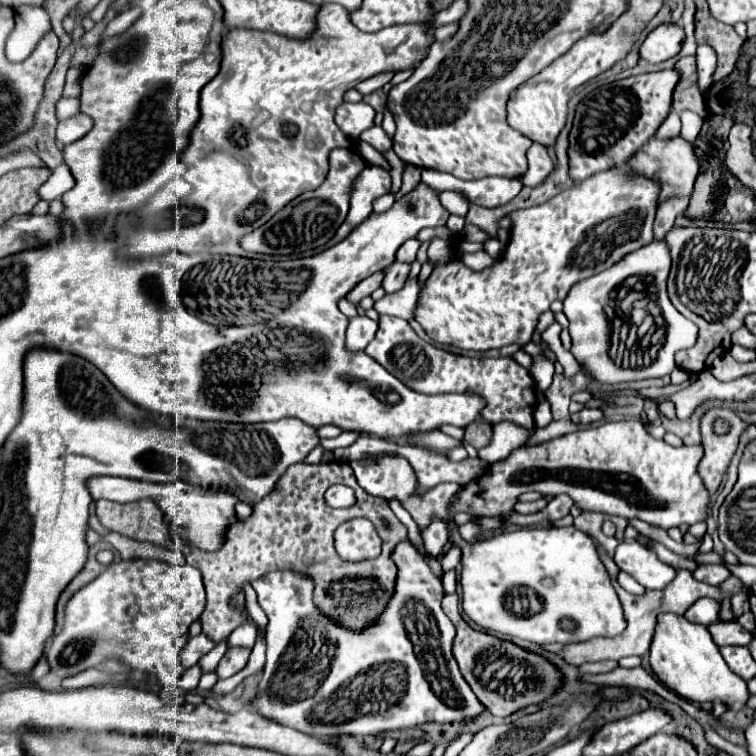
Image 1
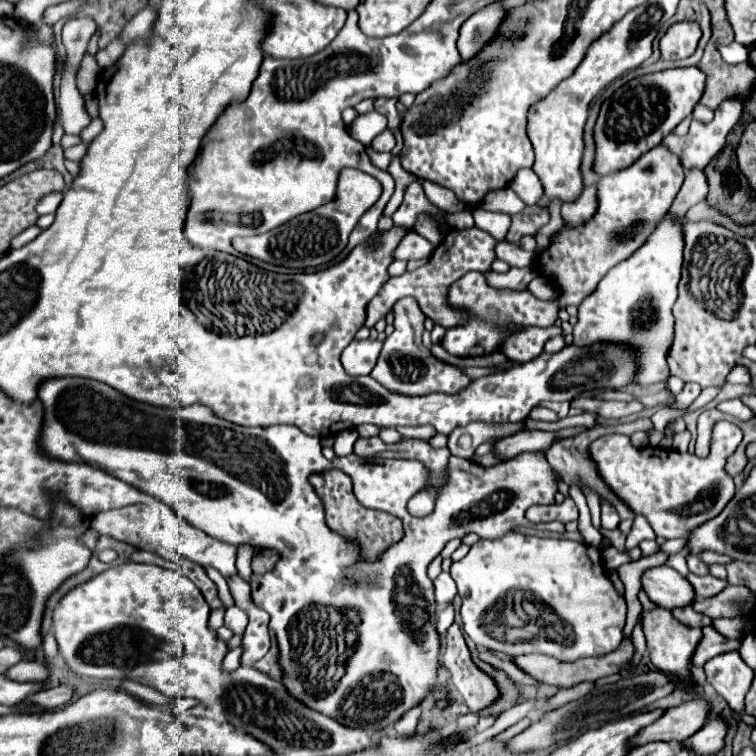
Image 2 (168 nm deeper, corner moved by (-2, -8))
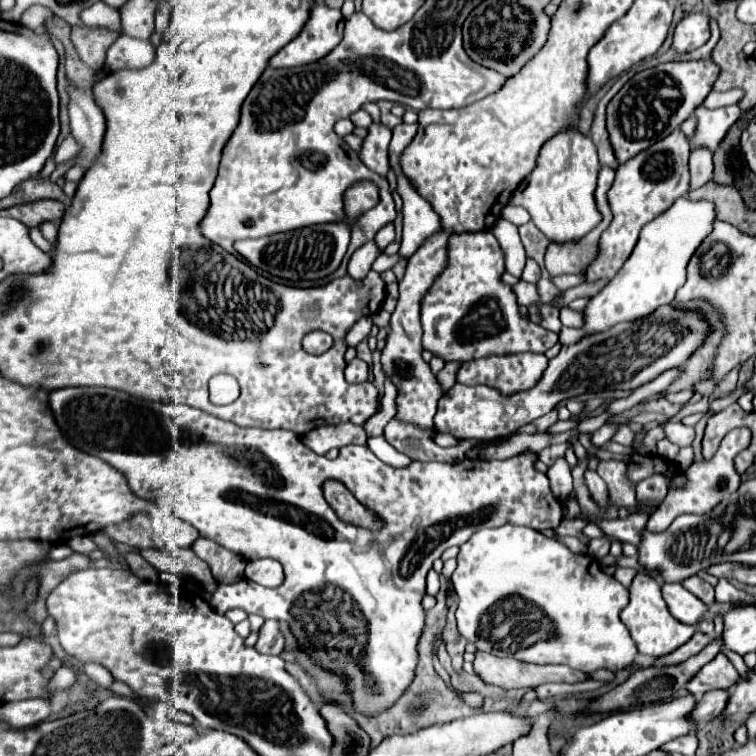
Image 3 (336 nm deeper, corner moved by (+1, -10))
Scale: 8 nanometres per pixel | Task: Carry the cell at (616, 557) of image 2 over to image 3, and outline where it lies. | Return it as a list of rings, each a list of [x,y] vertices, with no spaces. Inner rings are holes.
[[[637,573],[633,583],[629,585],[629,605],[621,611],[621,621],[631,631],[631,637],[635,639],[639,653],[649,657],[663,657],[669,651],[675,651],[677,647],[687,643],[695,633],[695,627],[683,625],[681,621],[673,619],[673,615],[667,609],[667,603],[663,601],[661,583],[645,573]]]

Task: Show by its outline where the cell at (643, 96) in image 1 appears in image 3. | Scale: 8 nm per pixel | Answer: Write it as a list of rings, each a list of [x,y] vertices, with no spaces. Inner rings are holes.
[[[711,59],[661,63],[653,69],[645,69],[645,71],[639,71],[637,75],[633,75],[621,87],[621,91],[611,99],[611,103],[607,107],[607,131],[609,131],[609,139],[611,139],[611,145],[615,149],[615,155],[617,155],[619,163],[625,163],[633,155],[651,147],[655,141],[659,141],[659,139],[667,137],[669,133],[673,133],[675,129],[679,129],[681,123],[705,101],[705,97],[713,89],[713,83],[715,83],[717,75],[719,75],[719,67]]]

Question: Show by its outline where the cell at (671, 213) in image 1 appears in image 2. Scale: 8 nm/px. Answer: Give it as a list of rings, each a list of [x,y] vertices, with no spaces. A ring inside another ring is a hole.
[[[690,171],[690,173],[686,173],[684,185],[682,185],[678,197],[674,199],[672,207],[670,207],[670,215],[682,219],[686,215],[686,211],[690,207],[694,207],[696,203],[704,201],[706,195],[708,195],[708,183],[706,183],[704,173],[702,171]]]

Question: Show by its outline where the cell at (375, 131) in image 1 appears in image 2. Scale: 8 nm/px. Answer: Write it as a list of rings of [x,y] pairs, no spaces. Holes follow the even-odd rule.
[[[386,129],[386,131],[382,131],[378,137],[374,137],[374,141],[372,141],[370,145],[372,145],[374,151],[388,151],[388,153],[390,153],[390,151],[394,149],[394,145],[396,145],[396,139],[394,139],[392,131]]]

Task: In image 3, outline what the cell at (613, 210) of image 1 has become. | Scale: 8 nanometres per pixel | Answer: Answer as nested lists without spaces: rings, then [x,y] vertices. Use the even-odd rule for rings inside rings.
[[[681,129],[673,131],[665,139],[653,143],[653,147],[647,147],[641,151],[641,155],[635,155],[633,159],[621,163],[617,167],[617,177],[613,181],[613,187],[609,189],[609,205],[613,211],[613,221],[609,229],[601,235],[601,253],[599,257],[589,265],[587,279],[613,279],[615,273],[623,267],[623,263],[629,259],[643,225],[653,221],[657,215],[667,211],[675,199],[687,195],[689,191],[689,139]]]

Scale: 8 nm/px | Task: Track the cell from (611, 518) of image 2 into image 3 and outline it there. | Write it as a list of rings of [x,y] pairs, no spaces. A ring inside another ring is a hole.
[[[587,469],[587,471],[585,471],[585,481],[587,481],[587,485],[589,485],[589,491],[591,491],[593,499],[595,499],[597,503],[605,505],[605,503],[607,503],[607,487],[605,487],[603,479],[597,475],[597,471]]]

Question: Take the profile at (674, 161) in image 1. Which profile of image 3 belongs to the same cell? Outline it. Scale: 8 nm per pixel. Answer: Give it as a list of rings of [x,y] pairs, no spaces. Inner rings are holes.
[[[737,105],[719,107],[719,109],[707,109],[697,107],[697,133],[691,139],[691,145],[695,147],[709,147],[717,149],[729,127],[741,117],[741,109]]]

